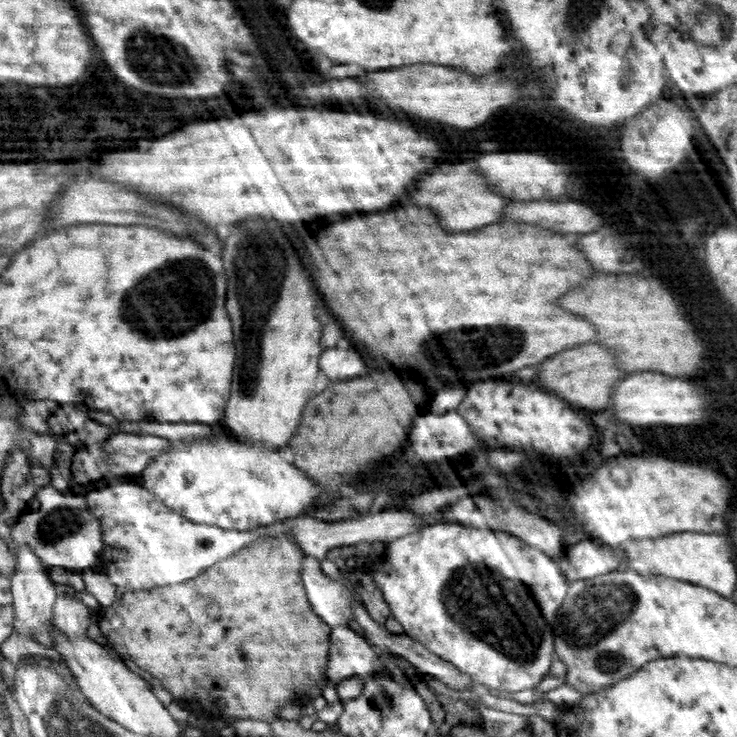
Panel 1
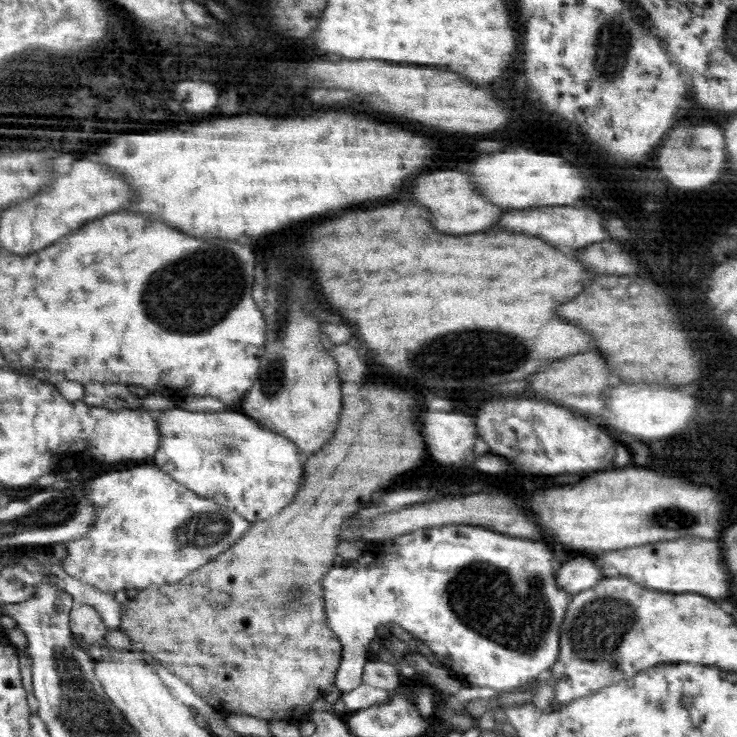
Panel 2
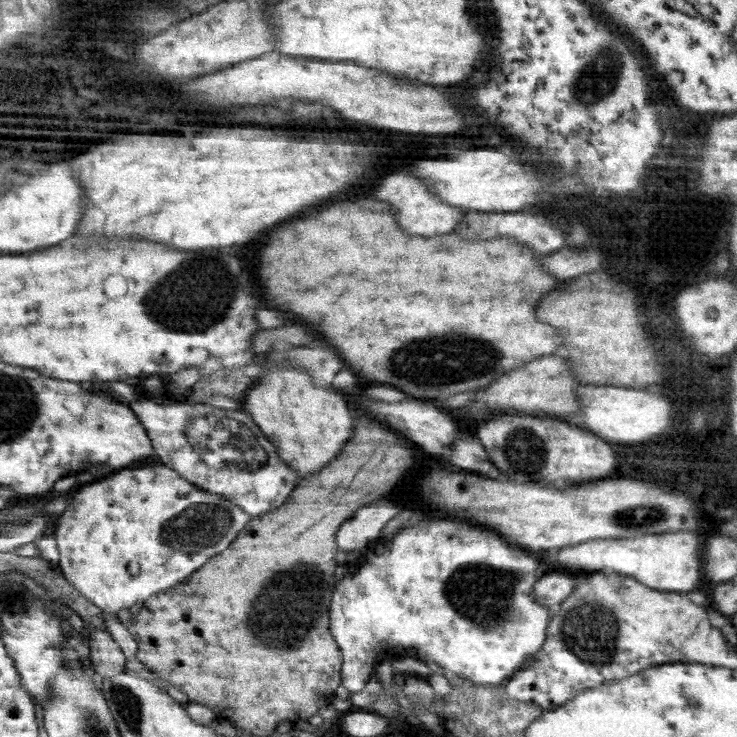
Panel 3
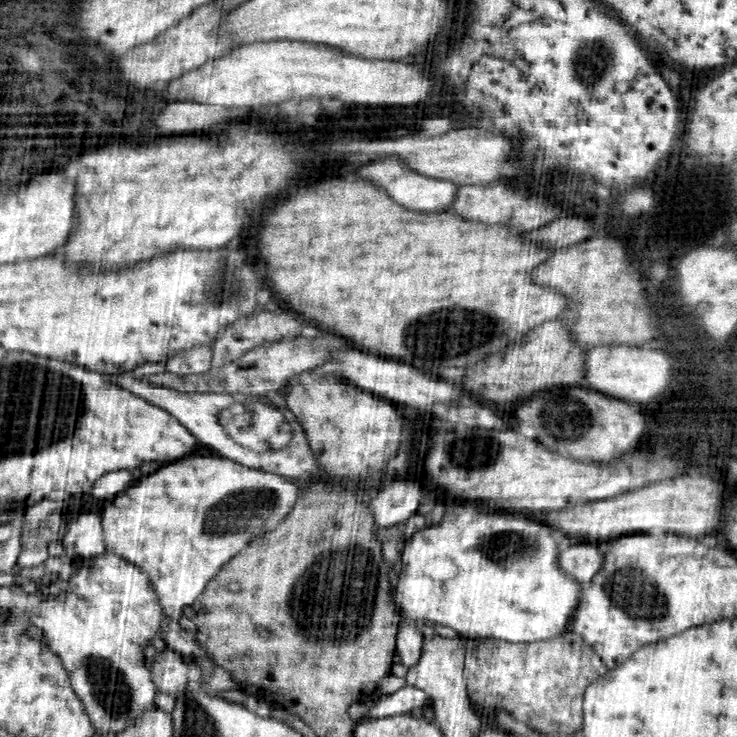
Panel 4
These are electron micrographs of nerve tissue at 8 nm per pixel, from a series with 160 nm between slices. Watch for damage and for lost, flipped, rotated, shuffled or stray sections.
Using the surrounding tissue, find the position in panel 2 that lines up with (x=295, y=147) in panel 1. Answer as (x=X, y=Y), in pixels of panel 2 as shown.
(x=330, y=140)

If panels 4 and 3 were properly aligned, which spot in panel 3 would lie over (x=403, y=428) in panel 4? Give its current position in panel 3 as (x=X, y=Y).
(x=365, y=454)

